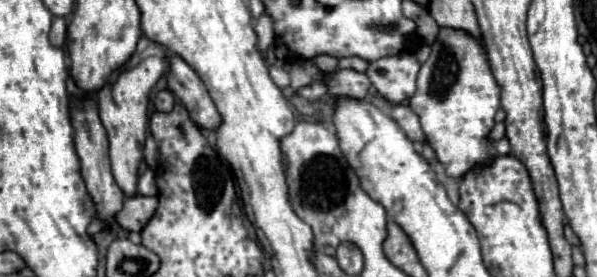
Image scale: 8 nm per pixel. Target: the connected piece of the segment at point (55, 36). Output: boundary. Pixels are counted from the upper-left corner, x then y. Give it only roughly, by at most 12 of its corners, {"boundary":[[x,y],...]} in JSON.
{"boundary":[[55,17],[49,39],[55,47],[63,47],[67,23]]}

